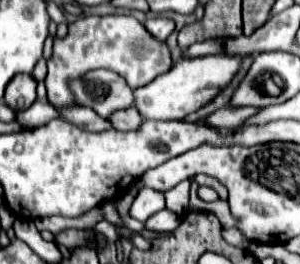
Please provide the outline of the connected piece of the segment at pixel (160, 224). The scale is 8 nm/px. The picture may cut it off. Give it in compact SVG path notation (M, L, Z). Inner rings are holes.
M161 209L161 211L157 211L155 215L151 215L145 221L145 229L159 231L159 233L167 233L167 231L177 229L179 223L181 223L181 219L179 219L177 213L171 213L169 209Z

